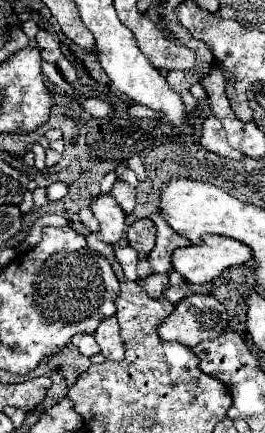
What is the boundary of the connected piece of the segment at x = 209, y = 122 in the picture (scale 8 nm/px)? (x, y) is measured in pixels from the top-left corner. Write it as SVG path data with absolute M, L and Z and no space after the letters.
M210 115L210 117L204 119L200 143L202 143L208 151L212 151L212 153L216 153L216 155L230 157L230 159L242 159L242 153L236 151L236 149L232 149L232 147L228 145L224 127L222 127L222 123L220 123L214 115Z

